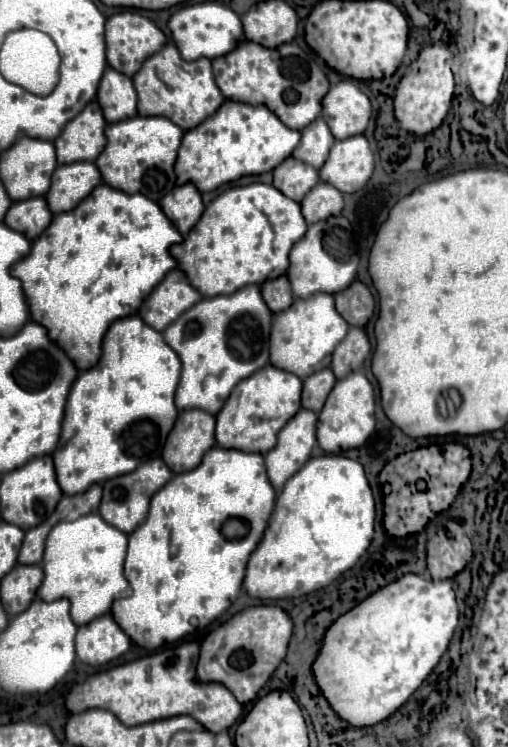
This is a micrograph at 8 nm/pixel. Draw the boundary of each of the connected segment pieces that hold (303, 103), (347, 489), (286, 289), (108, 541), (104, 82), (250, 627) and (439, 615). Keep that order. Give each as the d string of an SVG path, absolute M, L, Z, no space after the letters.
M246 40L230 54L212 60L212 68L216 84L228 100L266 106L292 130L306 128L322 114L322 98L330 86L326 74L308 62L306 52L296 42L266 50L264 46Z
M330 454L310 458L306 466L302 466L302 470L298 470L298 474L294 474L286 482L286 486L276 498L276 508L268 522L264 538L250 556L243 580L245 591L260 600L278 600L304 596L328 586L342 572L350 570L358 562L358 558L368 550L374 536L374 518L374 498L360 462L350 460L346 456Z
M278 276L278 278L272 278L272 280L264 282L262 284L262 298L270 306L272 312L286 310L294 300L288 278L286 276Z
M86 514L74 522L56 524L46 539L42 560L44 579L34 600L54 602L58 598L68 598L70 616L76 626L108 614L112 602L128 588L128 580L124 578L126 548L128 536L104 522L100 514Z
M108 66L100 80L98 102L104 110L106 122L132 118L136 114L136 90L132 80Z
M280 606L246 608L204 638L196 676L202 682L224 684L240 704L248 704L284 660L290 636L292 620Z
M404 574L396 582L368 596L348 614L340 616L324 634L320 654L312 666L314 678L340 718L354 726L372 726L396 712L424 678L438 664L458 624L458 604L450 582L426 580L418 574Z

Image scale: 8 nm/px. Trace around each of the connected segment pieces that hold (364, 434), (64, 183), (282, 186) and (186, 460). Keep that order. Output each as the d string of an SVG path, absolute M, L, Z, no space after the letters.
M352 372L346 378L338 380L334 390L330 392L322 412L318 414L316 438L318 438L320 448L330 454L340 454L340 452L362 446L376 426L374 406L376 406L374 404L374 388L364 374Z
M94 162L58 166L52 174L52 186L46 194L46 202L54 214L72 210L98 184L102 184L102 176L98 174Z
M292 156L274 170L274 186L296 202L302 202L302 198L318 184L318 180L318 170L298 162Z
M184 410L180 412L170 438L162 450L164 462L174 474L194 470L206 450L210 450L214 440L214 416L204 410Z

